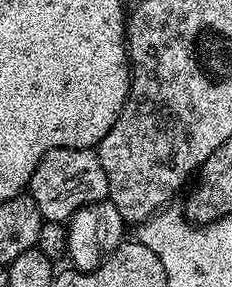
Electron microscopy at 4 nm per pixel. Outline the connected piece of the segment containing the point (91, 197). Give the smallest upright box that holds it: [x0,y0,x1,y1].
[27,146,108,223]

